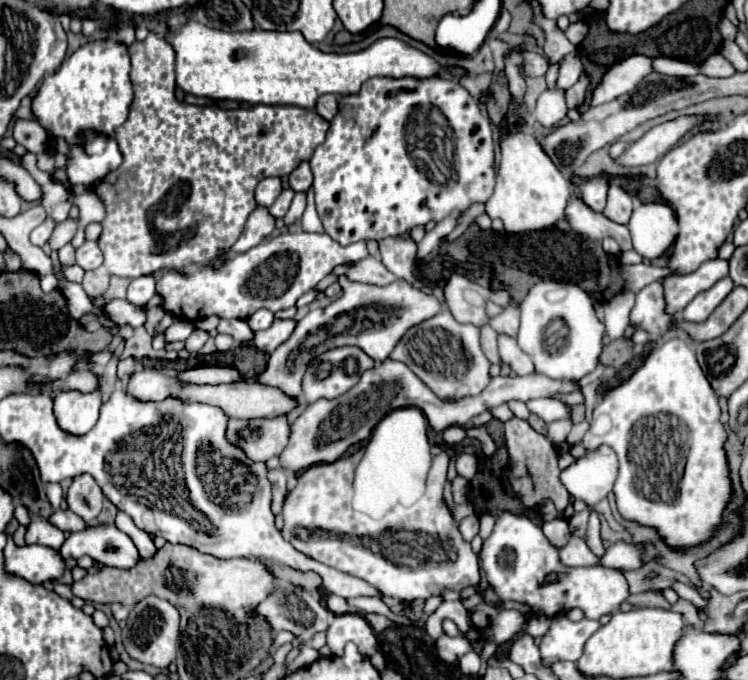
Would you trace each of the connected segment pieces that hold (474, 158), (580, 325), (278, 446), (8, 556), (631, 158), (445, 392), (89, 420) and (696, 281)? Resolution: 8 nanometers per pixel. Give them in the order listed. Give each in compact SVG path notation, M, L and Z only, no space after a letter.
M373 78L367 80L357 96L339 98L341 108L331 120L331 128L311 158L315 176L315 206L325 232L349 246L359 240L383 240L389 236L405 236L415 226L441 222L453 210L461 214L475 202L485 204L495 188L495 134L491 122L481 114L477 102L453 80L427 78Z
M553 280L539 282L529 290L519 310L521 310L521 326L519 326L517 342L523 348L523 352L531 356L535 364L535 372L557 380L581 380L583 376L587 376L599 366L599 356L603 352L605 324L597 318L593 300L585 290L567 282L553 282Z
M285 416L279 418L255 418L237 420L229 418L225 436L231 444L237 444L253 462L267 462L279 456L289 440L289 424Z
M9 538L5 546L5 570L31 584L43 584L63 576L65 560L51 548L17 546L13 538Z
M679 116L665 124L659 124L645 132L639 140L635 140L615 162L619 166L645 166L657 162L667 150L671 150L693 126L703 122L703 118L689 118Z
M441 310L437 316L409 328L389 358L405 362L411 372L419 376L441 400L477 396L477 392L483 392L491 380L491 364L479 346L479 328L473 324L457 322L449 310Z
M59 392L55 396L55 420L63 432L69 432L73 436L87 434L99 420L99 408L101 408L101 392Z
M715 258L701 264L695 272L685 276L667 276L663 280L665 292L665 312L671 316L683 312L683 308L703 290L709 290L717 280L729 274L729 262Z

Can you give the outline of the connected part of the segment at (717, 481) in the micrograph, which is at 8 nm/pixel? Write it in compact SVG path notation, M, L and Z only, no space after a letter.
M669 338L655 346L643 366L627 382L609 390L597 408L609 418L609 430L605 434L587 432L583 446L595 450L605 444L617 454L619 472L613 492L619 514L627 520L655 526L661 538L675 548L695 546L711 538L713 528L721 522L725 504L731 498L729 468L723 450L727 432L719 422L719 400L697 364L691 344L683 338Z

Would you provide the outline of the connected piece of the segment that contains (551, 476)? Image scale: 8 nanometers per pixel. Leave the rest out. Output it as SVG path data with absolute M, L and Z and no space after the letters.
M515 416L507 422L503 422L503 428L505 428L507 454L511 460L511 464L507 468L507 476L509 476L515 496L523 502L525 508L541 508L547 502L553 502L555 508L559 512L563 512L569 504L569 492L565 492L565 486L559 480L557 450L553 448L553 442L547 440L543 434L535 432L527 420L521 420Z

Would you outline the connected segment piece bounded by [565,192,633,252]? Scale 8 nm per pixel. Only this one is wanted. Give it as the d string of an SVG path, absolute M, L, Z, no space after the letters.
M571 194L569 204L565 208L565 220L569 222L569 226L579 232L581 236L587 236L589 240L603 240L607 236L615 238L617 244L621 246L621 250L631 250L631 236L629 236L629 228L611 222L609 218L605 218L603 214L591 210L579 194Z

